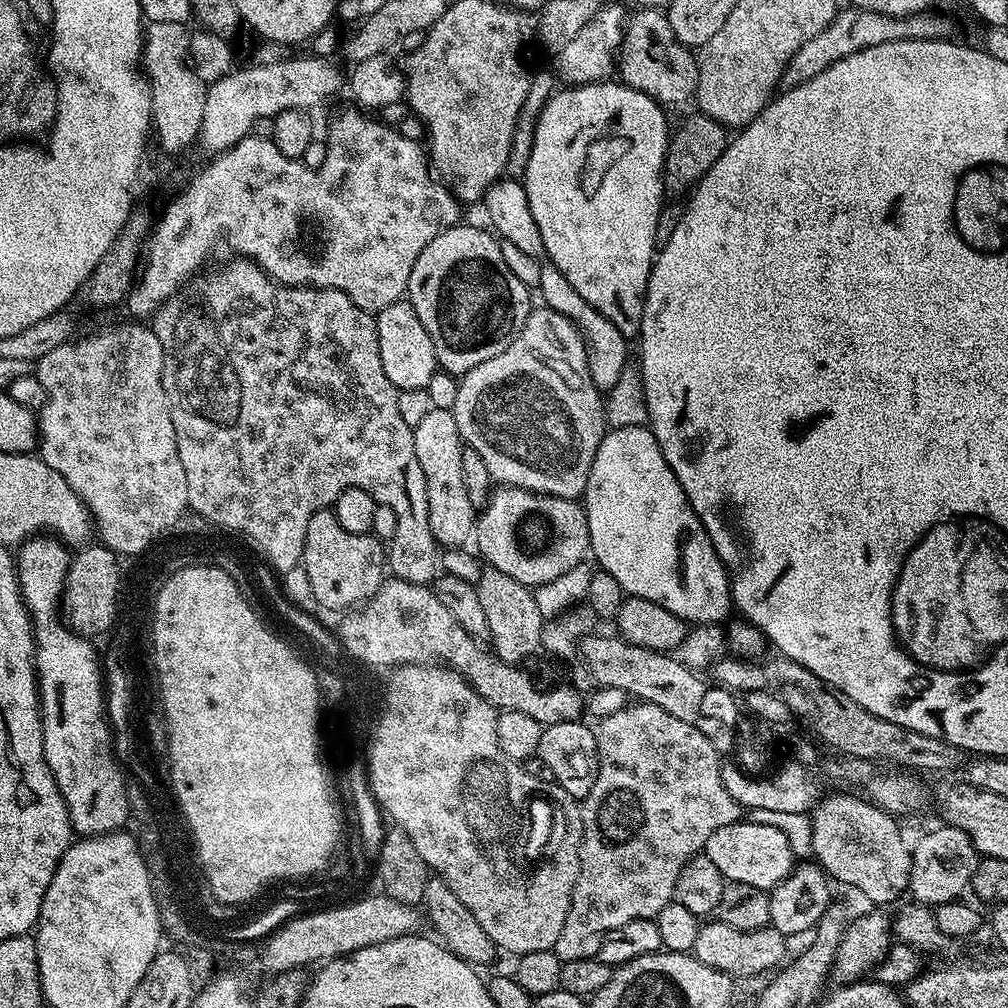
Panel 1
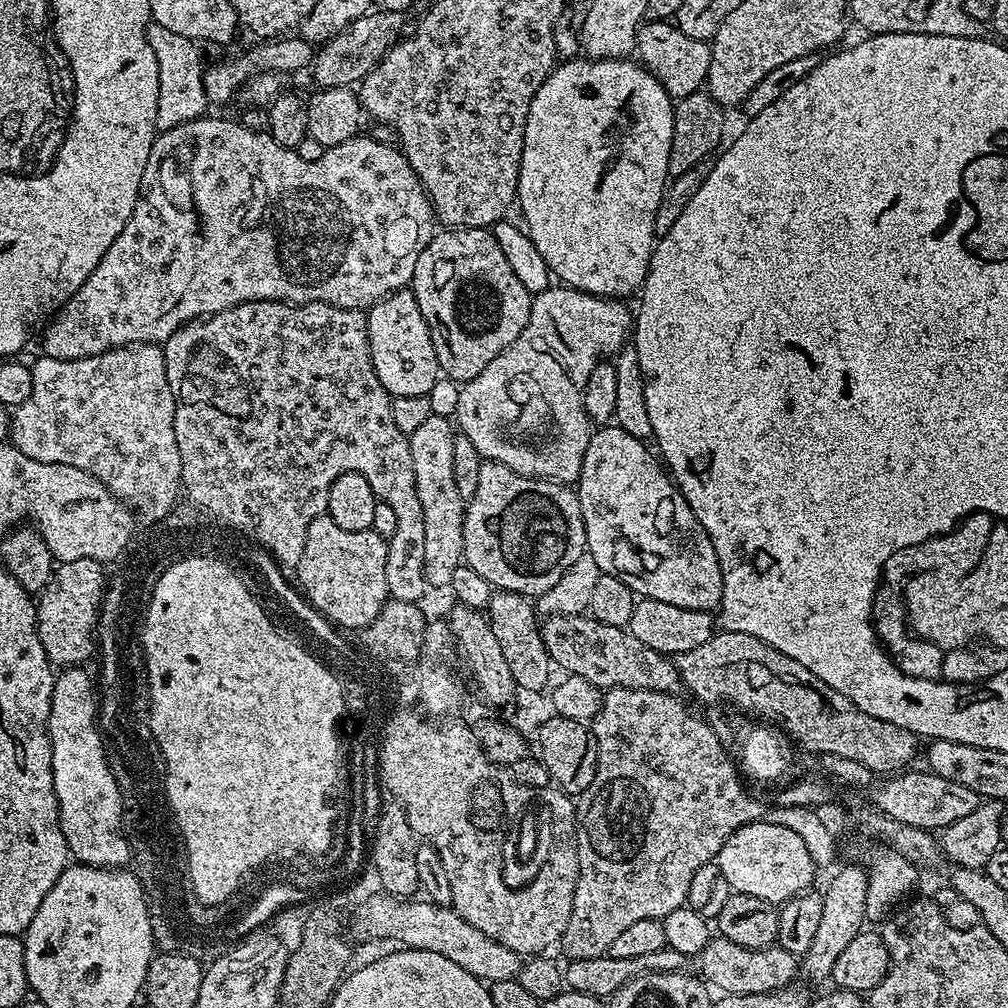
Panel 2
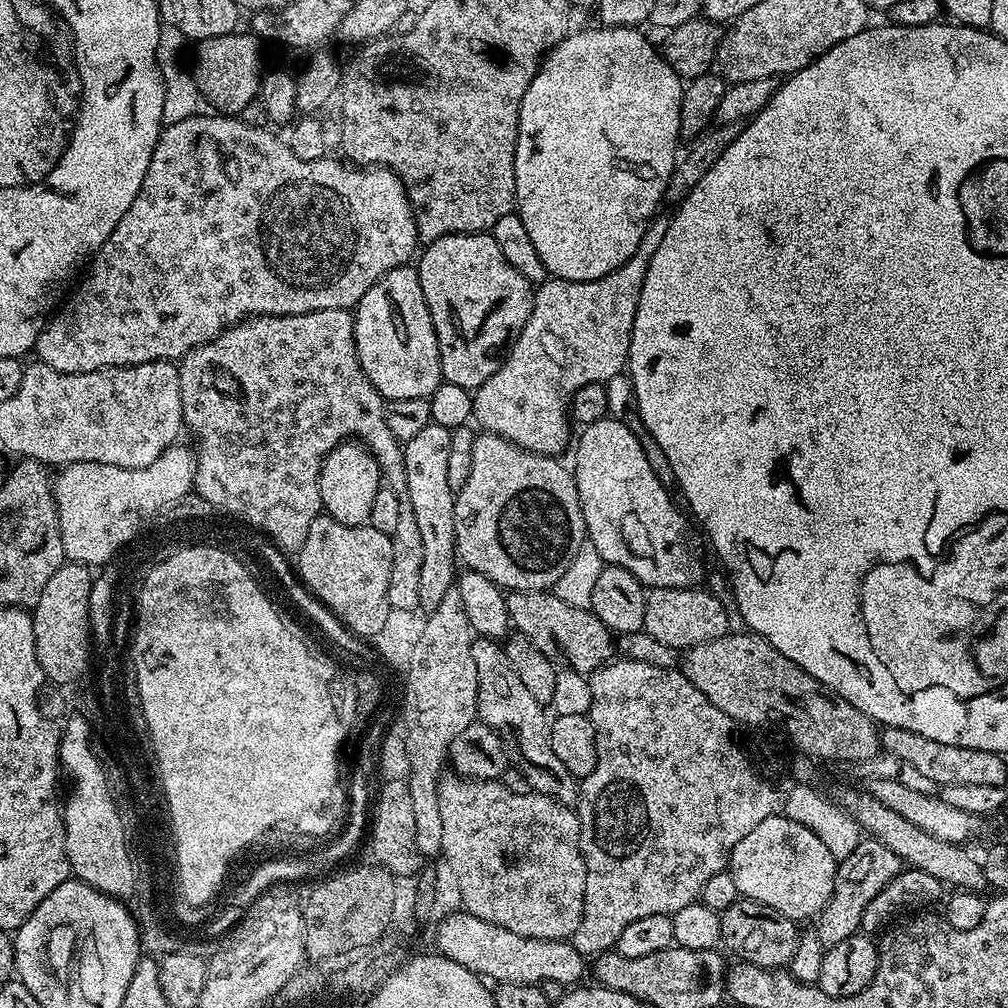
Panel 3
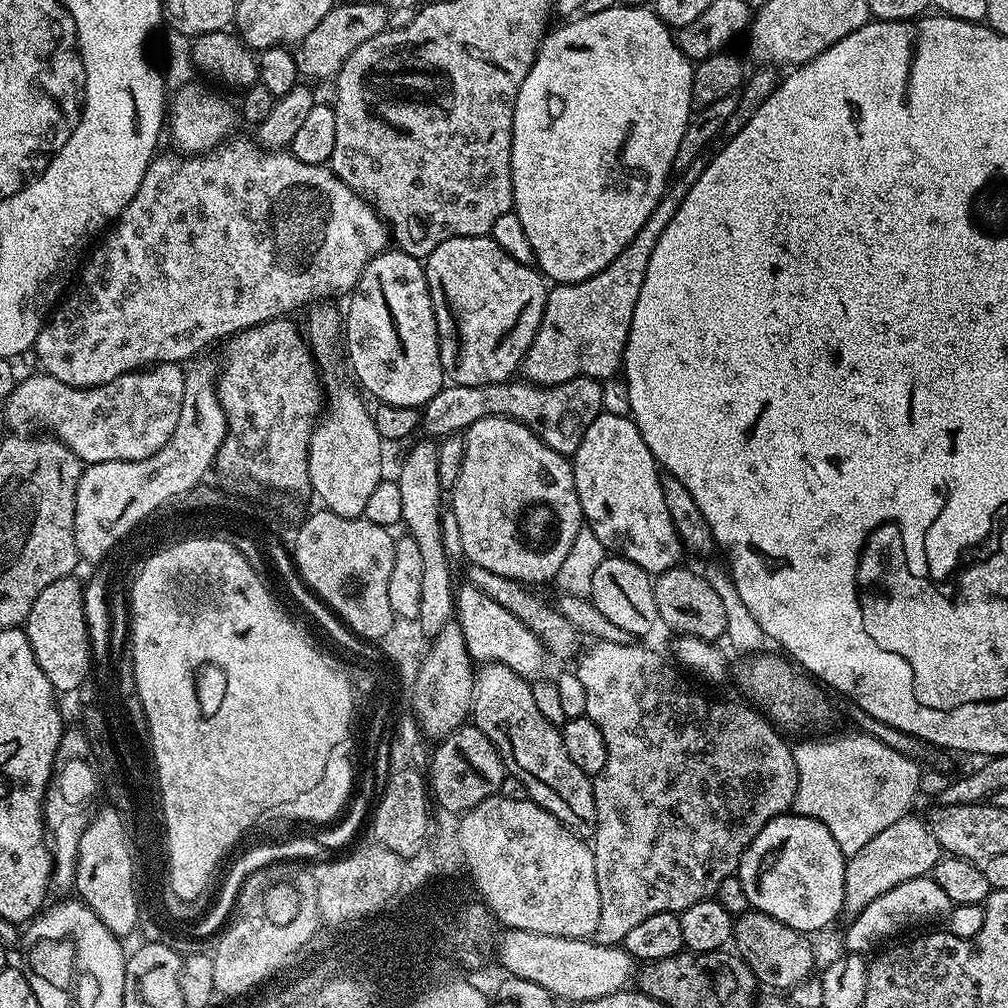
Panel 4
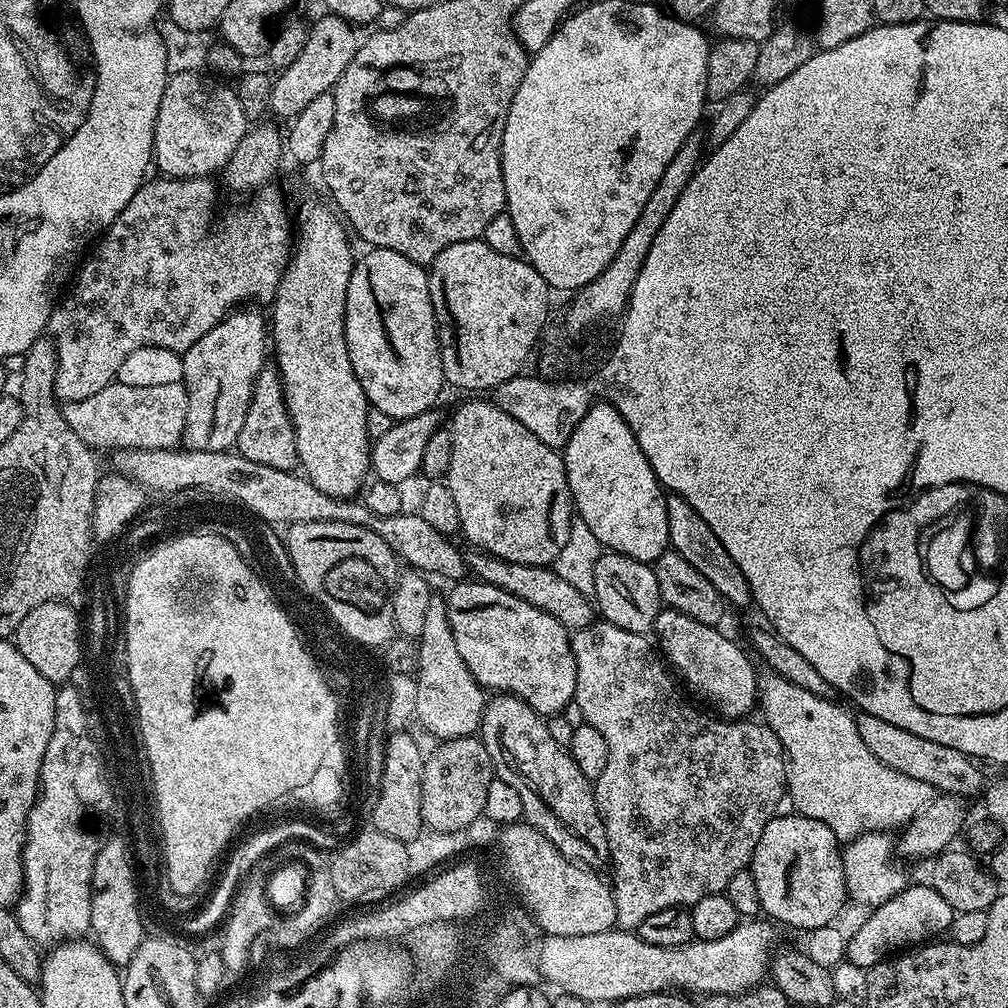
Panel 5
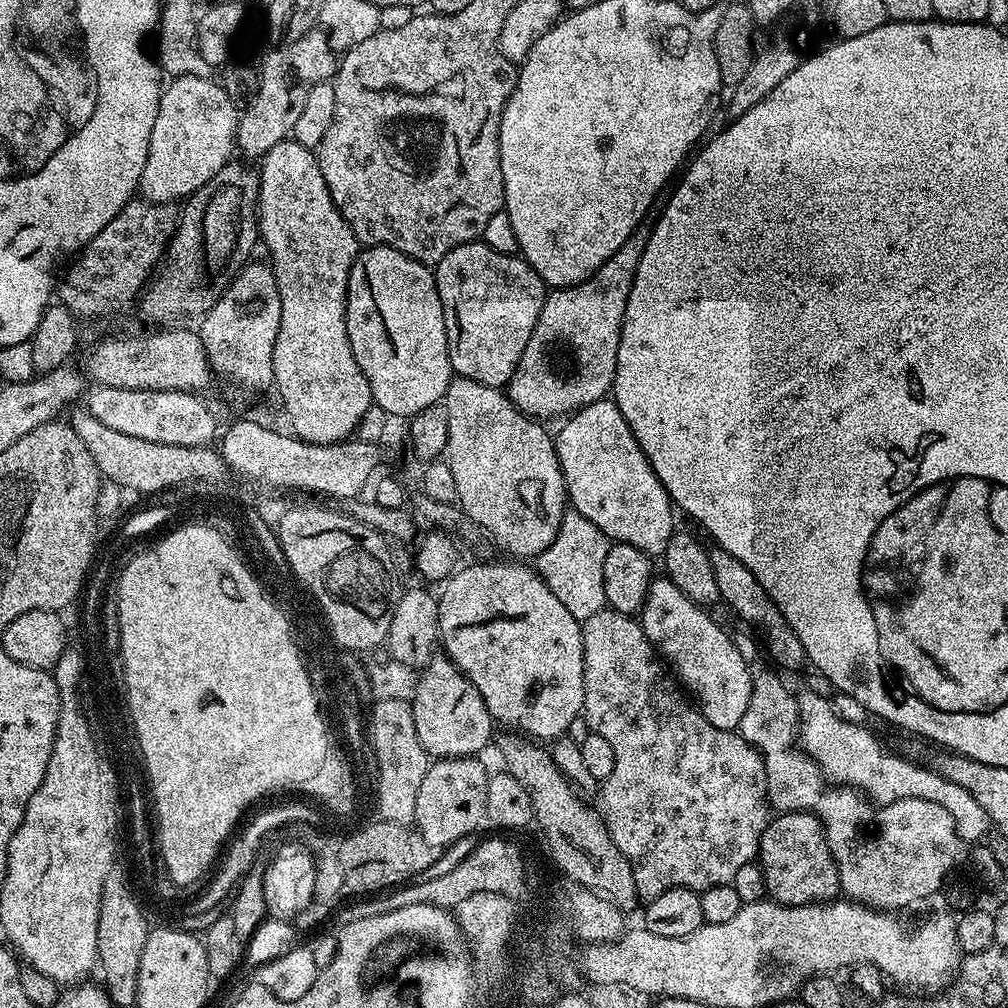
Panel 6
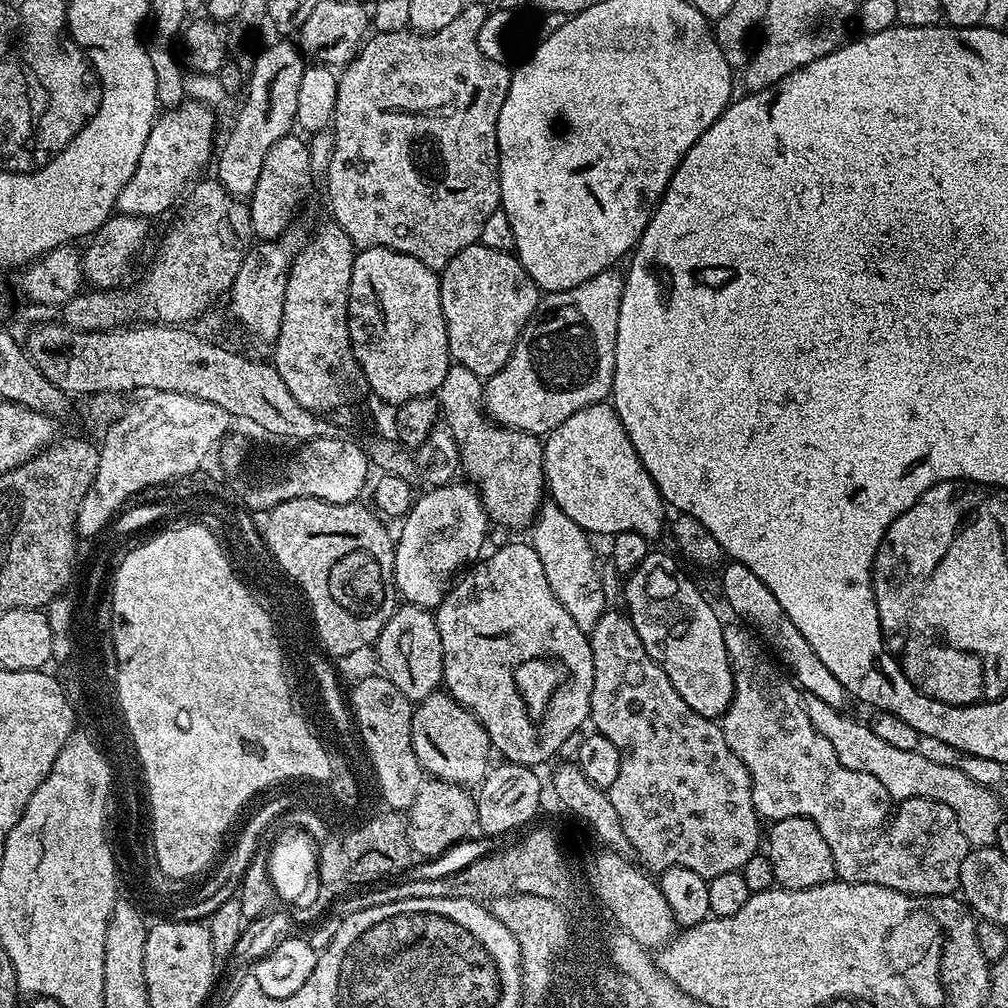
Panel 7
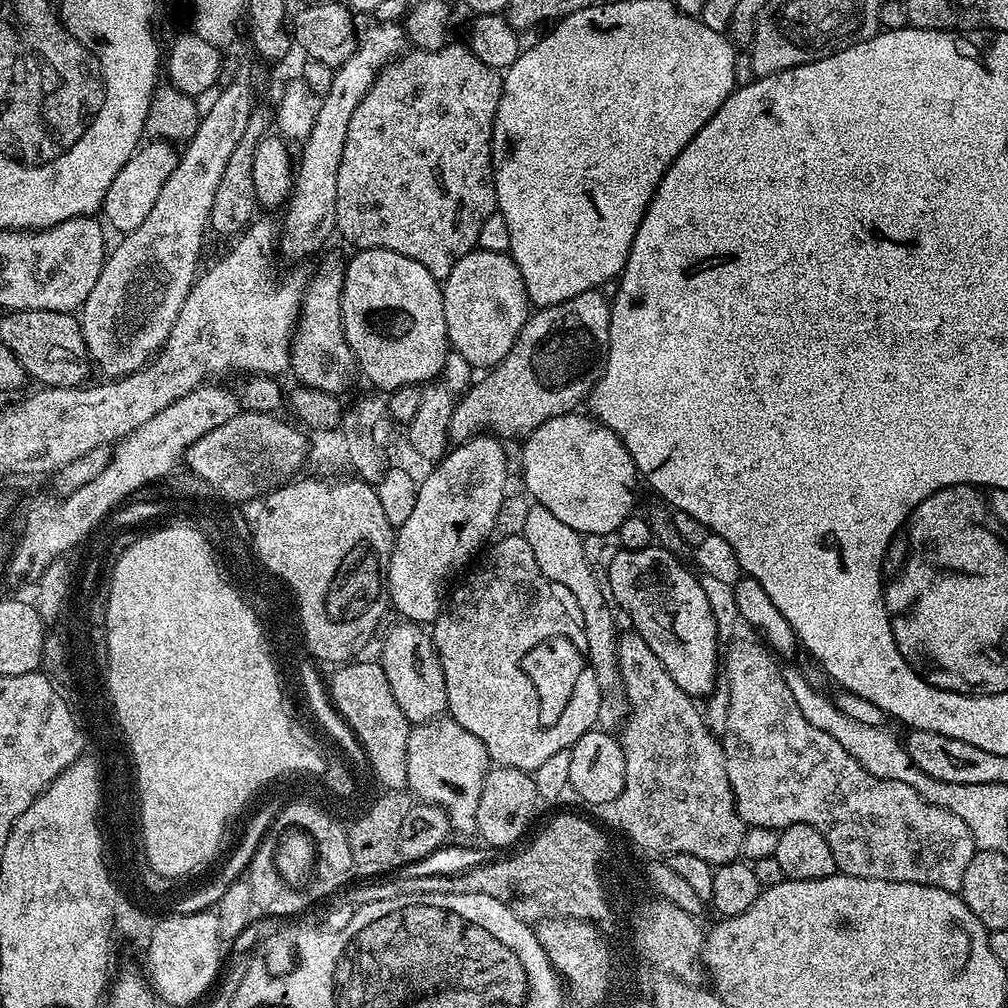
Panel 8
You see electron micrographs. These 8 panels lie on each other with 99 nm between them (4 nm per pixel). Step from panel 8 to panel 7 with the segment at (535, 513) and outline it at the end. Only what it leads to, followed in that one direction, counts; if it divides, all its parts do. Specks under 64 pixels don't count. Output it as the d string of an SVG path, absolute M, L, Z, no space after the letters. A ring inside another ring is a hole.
M545 502L540 506L534 523L531 525L530 543L532 549L542 558L542 570L546 570L546 582L550 582L550 590L566 606L570 618L578 622L582 631L591 634L598 618L606 611L604 604L604 584L600 581L600 572L596 569L596 556L592 553L589 533L584 531L574 518L562 514L556 504Z

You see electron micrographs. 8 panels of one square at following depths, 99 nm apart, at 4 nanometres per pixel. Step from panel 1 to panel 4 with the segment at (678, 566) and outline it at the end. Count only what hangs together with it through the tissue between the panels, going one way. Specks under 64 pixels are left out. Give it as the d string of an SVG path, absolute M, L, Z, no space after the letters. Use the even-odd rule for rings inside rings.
M604 410L581 436L581 445L571 462L587 527L598 534L598 542L605 550L625 556L649 574L677 567L682 545L662 498L662 472L646 442L642 442L636 423L627 415Z

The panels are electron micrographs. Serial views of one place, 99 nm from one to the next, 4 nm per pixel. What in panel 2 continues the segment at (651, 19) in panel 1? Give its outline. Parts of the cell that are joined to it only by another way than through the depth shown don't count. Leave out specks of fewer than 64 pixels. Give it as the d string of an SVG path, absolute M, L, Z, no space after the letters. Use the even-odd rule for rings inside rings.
M653 20L645 23L638 33L638 60L648 73L670 93L673 101L686 98L686 94L701 91L708 83L712 45L707 40L690 38L682 34L675 23L666 20Z

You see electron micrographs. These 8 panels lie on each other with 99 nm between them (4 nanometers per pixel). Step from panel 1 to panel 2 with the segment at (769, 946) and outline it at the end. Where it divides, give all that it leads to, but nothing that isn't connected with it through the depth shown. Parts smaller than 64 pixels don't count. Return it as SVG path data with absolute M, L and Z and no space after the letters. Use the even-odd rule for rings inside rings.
M717 935L700 951L698 963L701 972L699 975L713 989L721 988L719 991L729 996L778 992L782 988L787 988L798 976L798 960L790 954L790 950L779 946L747 948L738 946L738 942L730 942L722 935Z

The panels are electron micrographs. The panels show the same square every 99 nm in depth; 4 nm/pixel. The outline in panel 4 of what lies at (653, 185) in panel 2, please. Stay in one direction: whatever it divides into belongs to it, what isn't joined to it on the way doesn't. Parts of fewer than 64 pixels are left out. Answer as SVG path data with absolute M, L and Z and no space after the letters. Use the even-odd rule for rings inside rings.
M651 7L604 8L601 12L591 12L569 19L561 23L564 24L561 28L553 27L545 35L536 52L536 61L530 66L530 74L526 74L526 82L522 82L518 98L512 104L512 207L526 230L526 238L530 238L530 246L536 255L535 267L556 284L580 284L583 280L589 280L610 266L610 262L614 262L618 254L622 254L622 250L626 250L628 243L640 233L646 218L650 218L654 206L658 206L670 183L674 172L672 163L678 154L678 142L682 142L682 134L686 134L688 119L694 111L693 61L676 45L673 29Z

